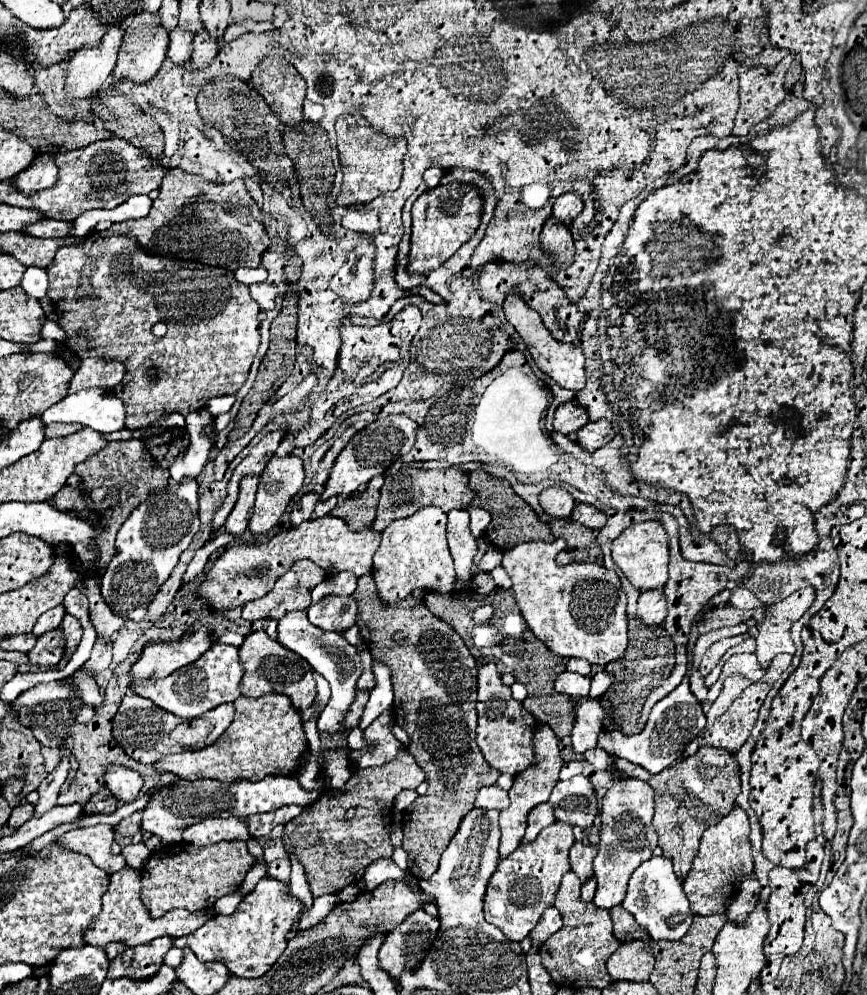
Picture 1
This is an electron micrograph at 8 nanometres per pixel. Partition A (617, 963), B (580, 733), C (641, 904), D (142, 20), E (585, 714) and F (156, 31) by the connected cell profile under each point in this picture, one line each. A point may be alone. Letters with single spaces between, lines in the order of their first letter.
A
B E
C
D F

